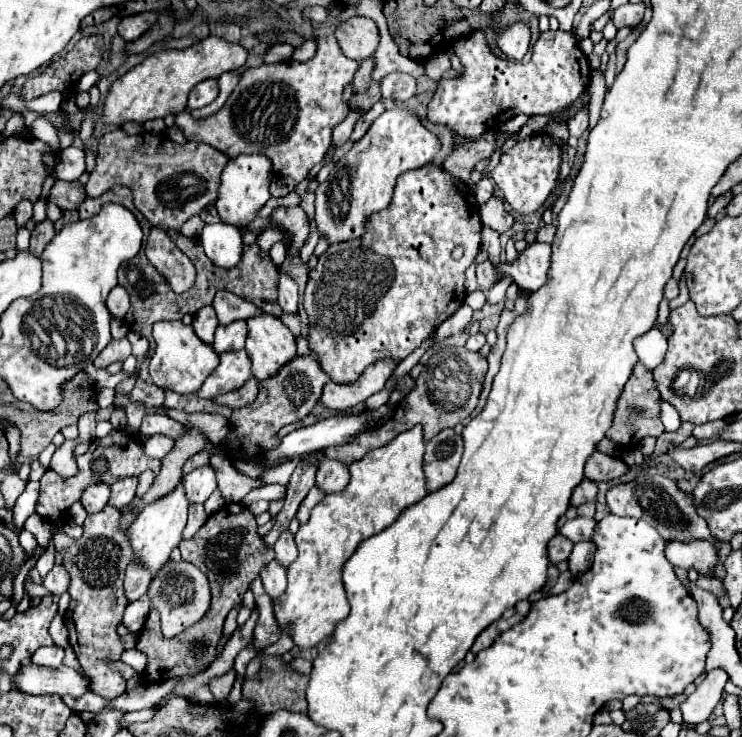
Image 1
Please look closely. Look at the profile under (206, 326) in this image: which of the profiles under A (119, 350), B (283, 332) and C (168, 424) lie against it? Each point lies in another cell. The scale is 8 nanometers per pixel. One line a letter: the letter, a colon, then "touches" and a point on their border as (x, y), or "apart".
A: apart
B: apart
C: apart

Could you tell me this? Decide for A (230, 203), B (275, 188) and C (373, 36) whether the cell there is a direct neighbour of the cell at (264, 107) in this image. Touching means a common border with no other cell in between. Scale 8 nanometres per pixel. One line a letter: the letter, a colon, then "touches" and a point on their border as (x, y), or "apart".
A: touches (256, 154)
B: touches (287, 176)
C: touches (343, 52)

